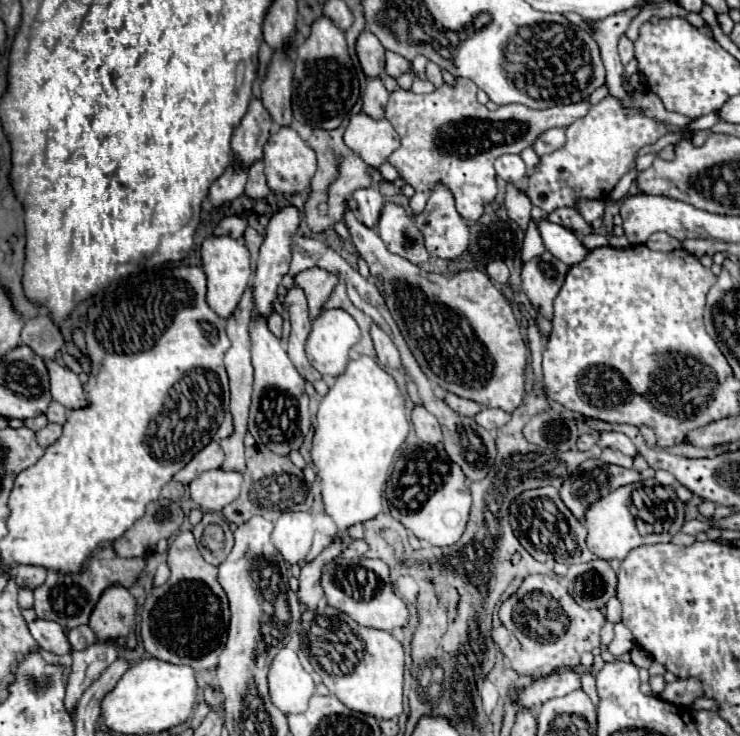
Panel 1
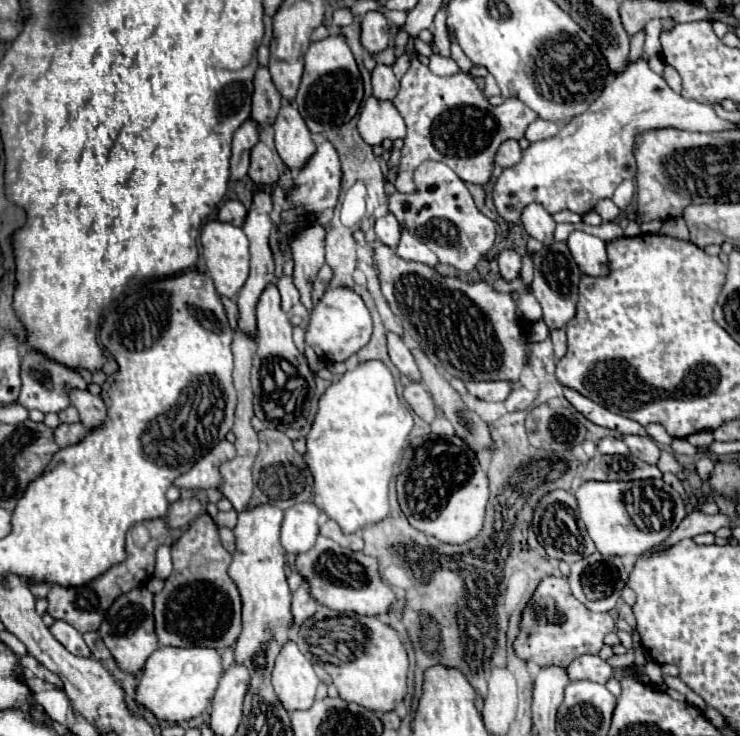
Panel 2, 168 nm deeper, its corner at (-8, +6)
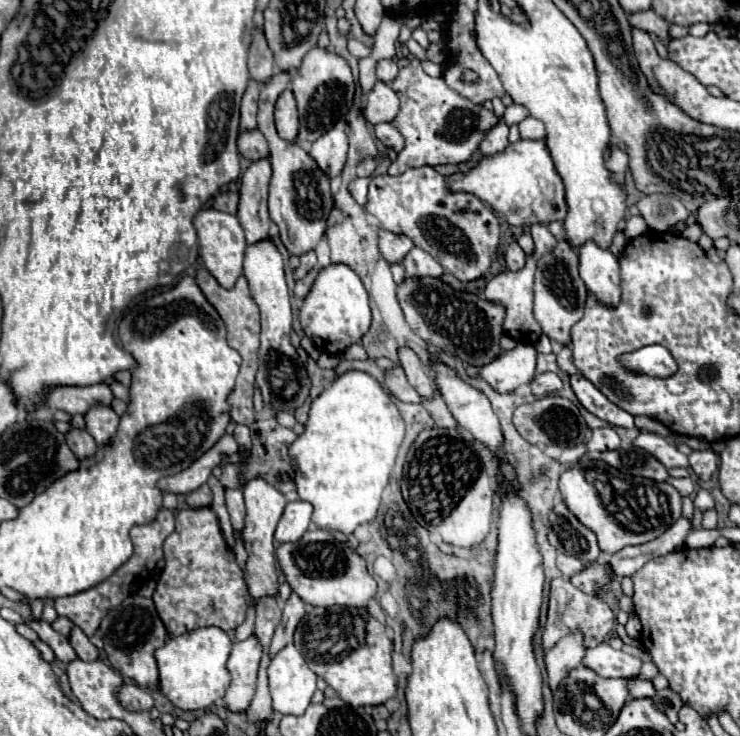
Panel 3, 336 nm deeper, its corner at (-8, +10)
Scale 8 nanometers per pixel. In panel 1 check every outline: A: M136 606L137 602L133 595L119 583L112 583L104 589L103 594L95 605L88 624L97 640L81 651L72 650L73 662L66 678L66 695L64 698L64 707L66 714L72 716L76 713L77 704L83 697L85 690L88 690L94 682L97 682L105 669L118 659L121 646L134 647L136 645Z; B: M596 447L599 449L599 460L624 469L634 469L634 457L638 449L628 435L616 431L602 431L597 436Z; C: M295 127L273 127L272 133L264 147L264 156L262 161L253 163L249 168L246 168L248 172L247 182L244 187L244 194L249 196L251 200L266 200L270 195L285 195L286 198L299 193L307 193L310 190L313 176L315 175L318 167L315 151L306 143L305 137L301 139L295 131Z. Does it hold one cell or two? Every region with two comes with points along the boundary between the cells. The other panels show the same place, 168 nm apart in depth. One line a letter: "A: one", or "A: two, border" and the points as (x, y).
A: two, border (97, 638), (114, 639), (122, 645)
B: two, border (599, 450), (608, 447), (619, 450), (633, 458)
C: two, border (262, 161), (265, 181), (272, 194)

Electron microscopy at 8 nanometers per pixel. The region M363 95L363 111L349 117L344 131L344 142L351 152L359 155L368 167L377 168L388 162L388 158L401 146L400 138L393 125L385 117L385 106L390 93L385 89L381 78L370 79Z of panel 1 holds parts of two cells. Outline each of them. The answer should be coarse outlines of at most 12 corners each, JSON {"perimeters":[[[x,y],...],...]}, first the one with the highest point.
{"perimeters":[[[381,78],[370,79],[363,95],[363,111],[385,119],[390,93]],[[349,117],[344,142],[377,168],[401,146],[387,119]]]}

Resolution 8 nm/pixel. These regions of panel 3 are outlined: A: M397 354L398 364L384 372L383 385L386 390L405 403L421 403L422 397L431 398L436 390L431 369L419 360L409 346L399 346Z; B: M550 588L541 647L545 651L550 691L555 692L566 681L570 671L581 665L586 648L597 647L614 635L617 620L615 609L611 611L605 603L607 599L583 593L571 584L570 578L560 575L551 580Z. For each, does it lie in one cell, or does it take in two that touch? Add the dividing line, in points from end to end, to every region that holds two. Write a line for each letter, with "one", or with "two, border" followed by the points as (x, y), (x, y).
A: two, border (399, 364), (409, 384), (421, 398)
B: two, border (585, 648), (583, 640), (577, 631), (563, 636), (546, 652)

